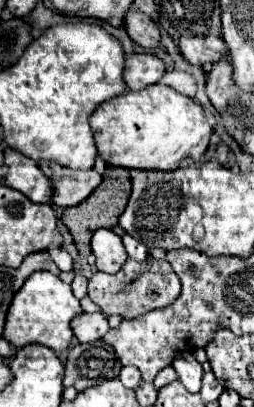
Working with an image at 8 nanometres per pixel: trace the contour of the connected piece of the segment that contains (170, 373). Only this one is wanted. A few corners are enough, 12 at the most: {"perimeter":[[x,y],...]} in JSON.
{"perimeter":[[166,368],[156,376],[156,388],[176,380],[174,368]]}

